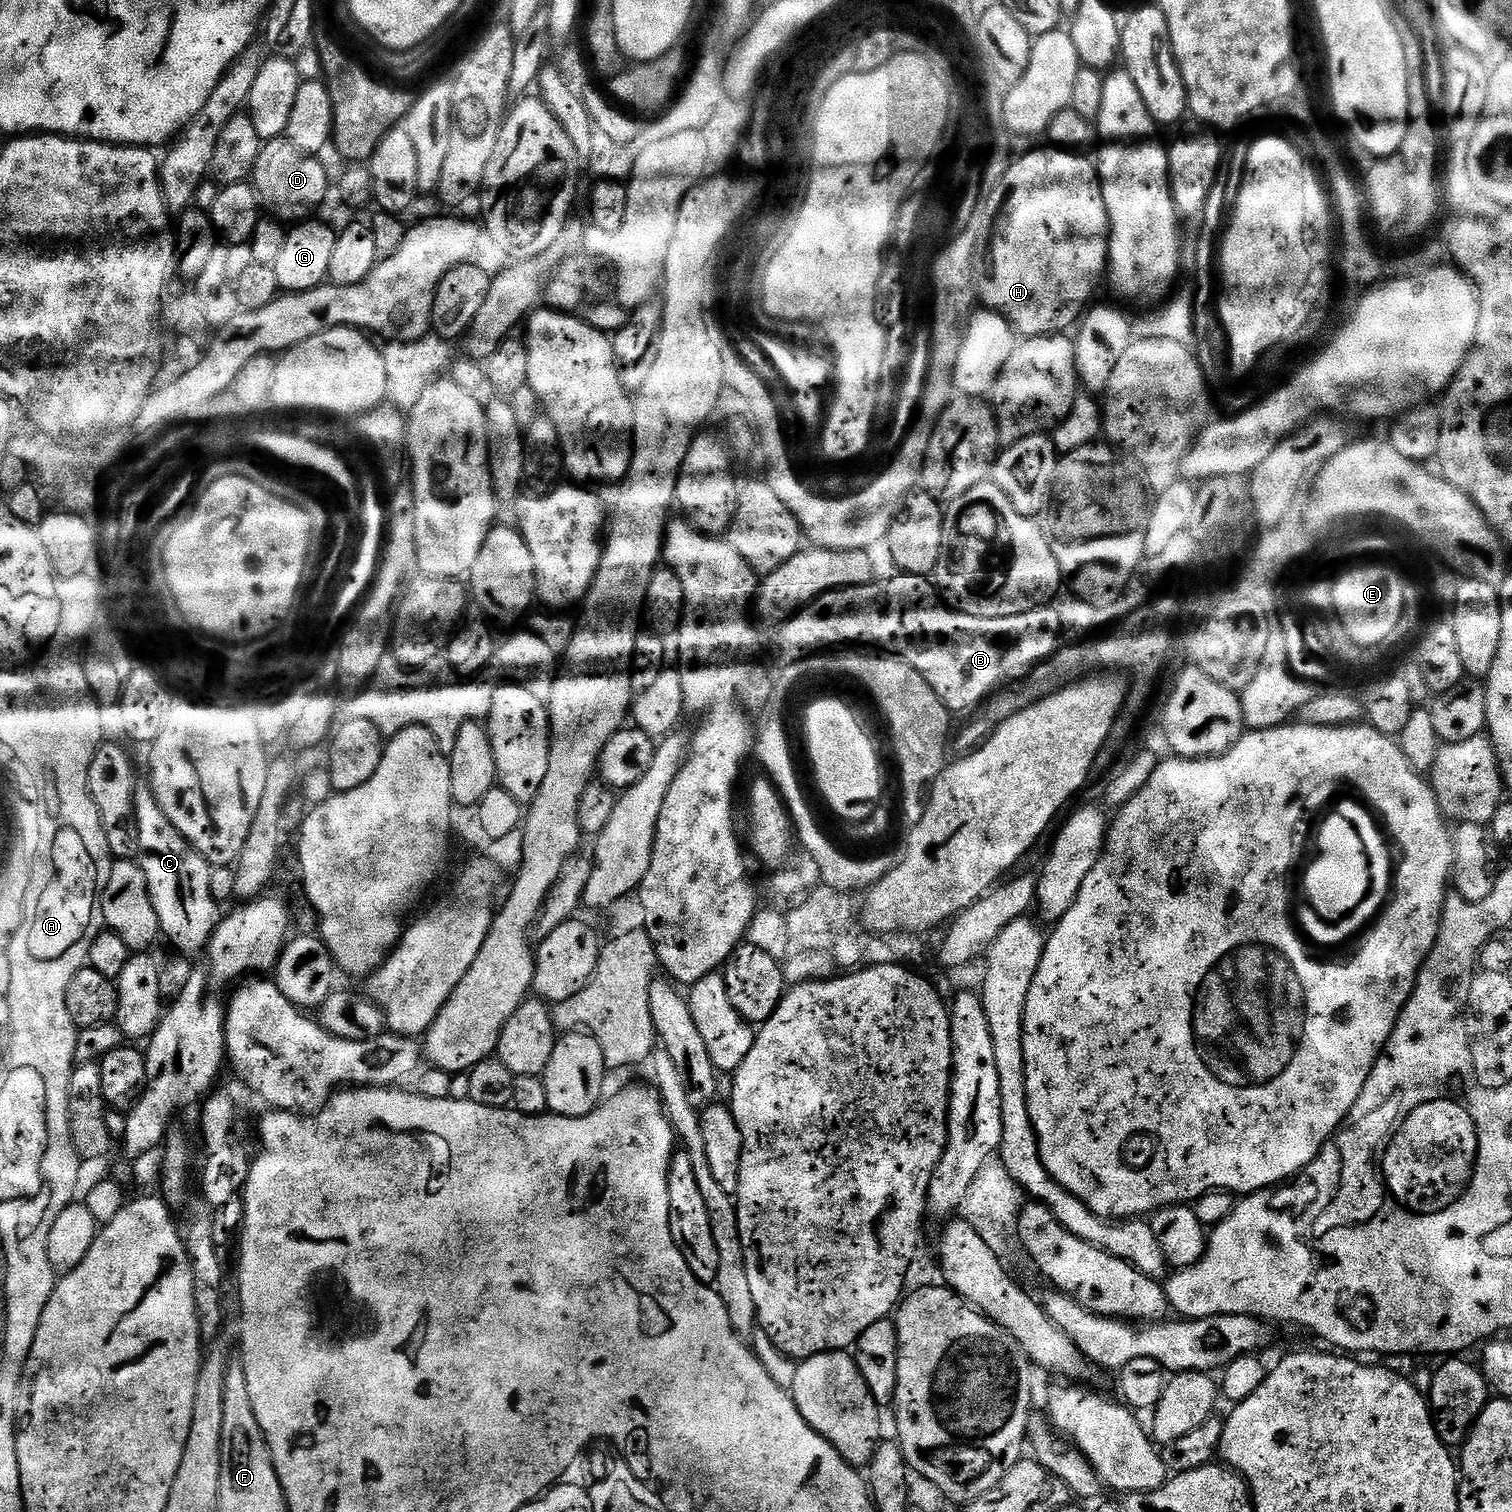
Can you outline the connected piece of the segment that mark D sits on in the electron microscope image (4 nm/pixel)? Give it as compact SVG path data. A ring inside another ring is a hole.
M287 138L263 141L250 173L259 203L284 216L304 218L315 213L312 211L328 196L328 172L316 160L315 155L300 151Z

